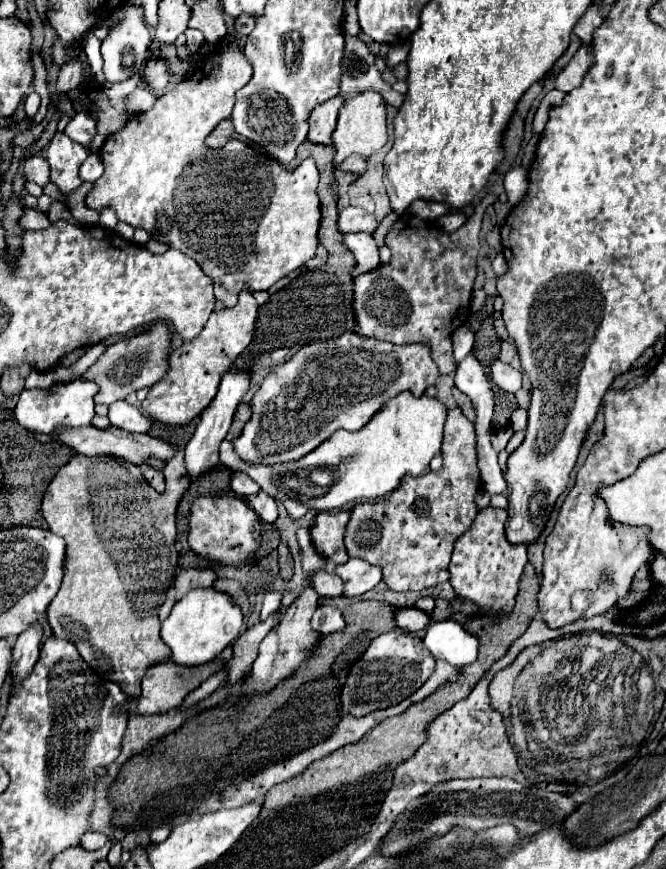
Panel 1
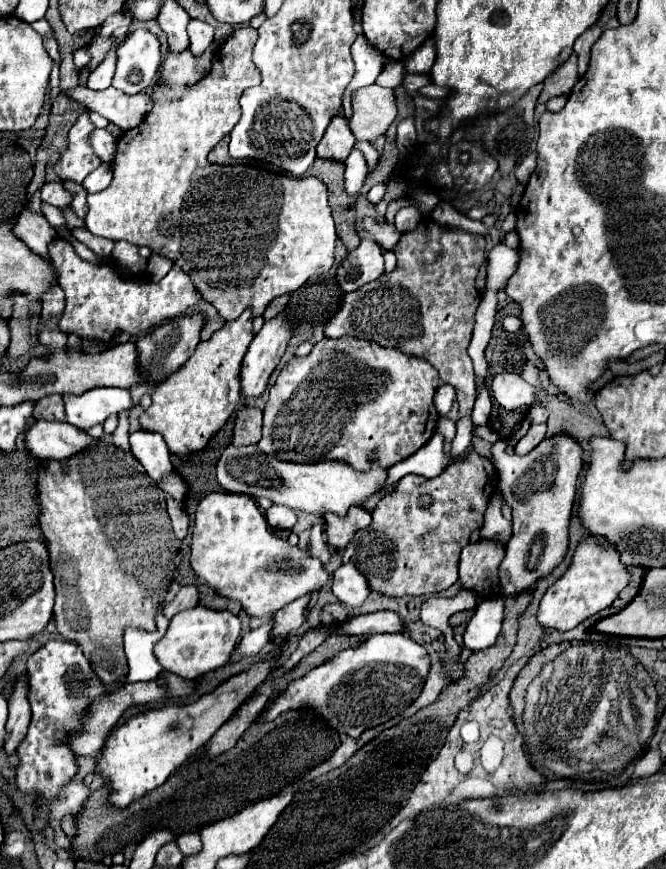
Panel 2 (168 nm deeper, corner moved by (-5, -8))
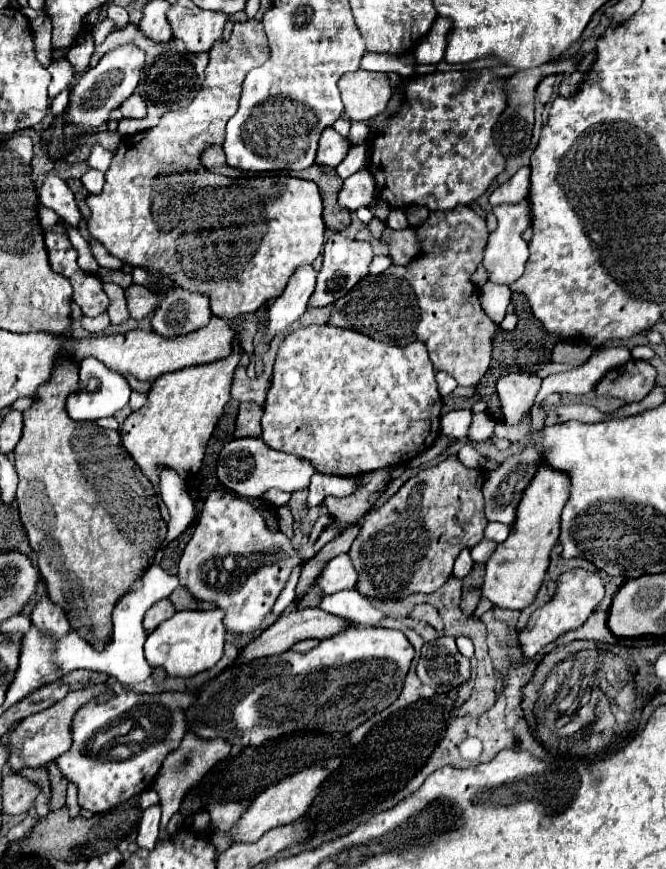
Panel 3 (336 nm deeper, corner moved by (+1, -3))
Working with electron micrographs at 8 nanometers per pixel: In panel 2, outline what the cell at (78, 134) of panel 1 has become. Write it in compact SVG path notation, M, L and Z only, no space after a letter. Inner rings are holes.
M96 130L90 136L90 144L94 148L94 154L102 162L112 162L116 154L116 138L108 130Z

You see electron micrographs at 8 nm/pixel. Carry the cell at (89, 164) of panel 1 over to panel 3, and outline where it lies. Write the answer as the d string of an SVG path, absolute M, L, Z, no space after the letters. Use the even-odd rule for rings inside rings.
M88 169L84 175L82 175L82 184L91 194L98 194L102 191L102 185L104 185L104 173L98 171L98 169Z

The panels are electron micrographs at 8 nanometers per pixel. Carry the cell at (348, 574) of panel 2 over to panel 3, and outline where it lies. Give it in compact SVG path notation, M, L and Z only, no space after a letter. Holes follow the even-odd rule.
M338 555L334 557L322 571L322 575L318 577L318 585L320 589L330 595L342 589L354 589L358 581L358 573L354 571L348 555Z

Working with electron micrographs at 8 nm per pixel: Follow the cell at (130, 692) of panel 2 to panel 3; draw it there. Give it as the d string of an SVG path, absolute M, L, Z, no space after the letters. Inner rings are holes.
M108 683L90 685L86 689L70 691L62 701L40 711L38 715L30 715L30 717L22 719L20 725L14 729L10 743L8 743L8 747L10 747L8 765L14 771L20 771L22 767L42 767L42 765L54 761L58 755L66 753L70 749L70 723L72 723L74 715L78 713L78 707L84 707L88 701L96 701L96 703L110 701L110 697L112 697L112 689Z

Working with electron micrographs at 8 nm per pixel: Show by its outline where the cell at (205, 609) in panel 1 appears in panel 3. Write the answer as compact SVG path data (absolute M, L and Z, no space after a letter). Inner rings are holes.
M176 611L170 619L160 623L146 639L144 653L150 667L164 667L170 677L192 677L214 667L222 659L224 649L224 611Z

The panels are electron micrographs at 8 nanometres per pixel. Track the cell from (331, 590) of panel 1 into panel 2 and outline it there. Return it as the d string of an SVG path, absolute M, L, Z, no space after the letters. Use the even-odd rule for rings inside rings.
M212 492L200 500L192 528L190 566L216 594L240 602L250 618L276 614L292 600L320 590L330 580L320 560L270 532L252 496L230 492Z

